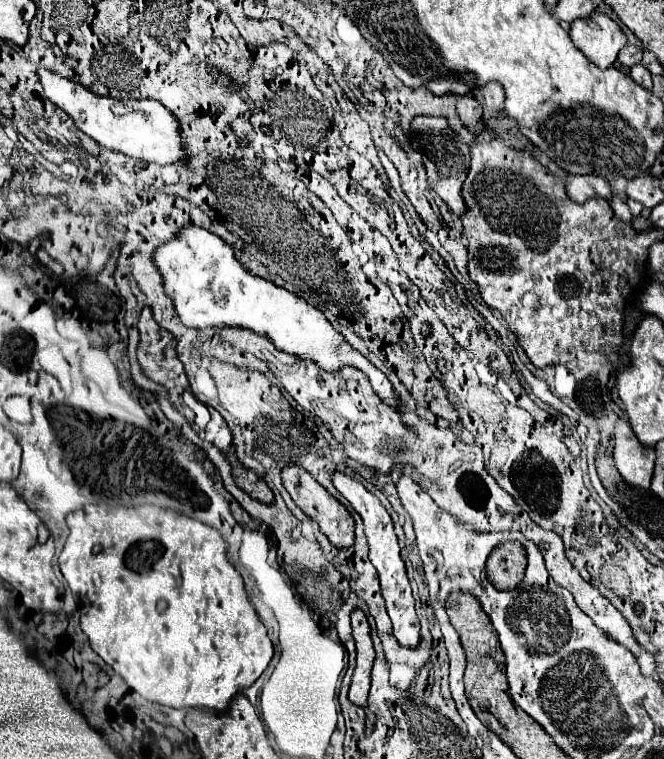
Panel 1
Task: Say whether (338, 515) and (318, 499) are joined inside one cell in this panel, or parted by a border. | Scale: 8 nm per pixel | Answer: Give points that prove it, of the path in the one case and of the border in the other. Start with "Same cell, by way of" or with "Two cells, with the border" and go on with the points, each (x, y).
Same cell, by way of (326, 511)

